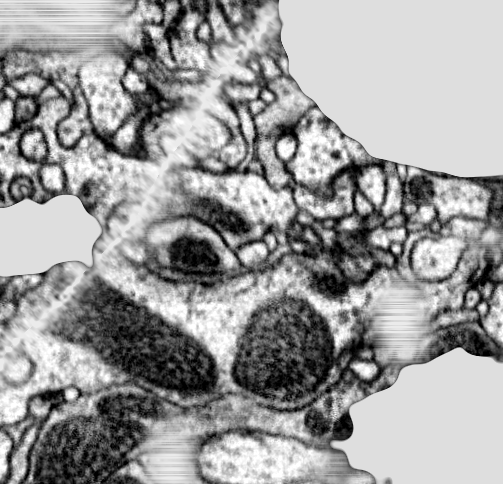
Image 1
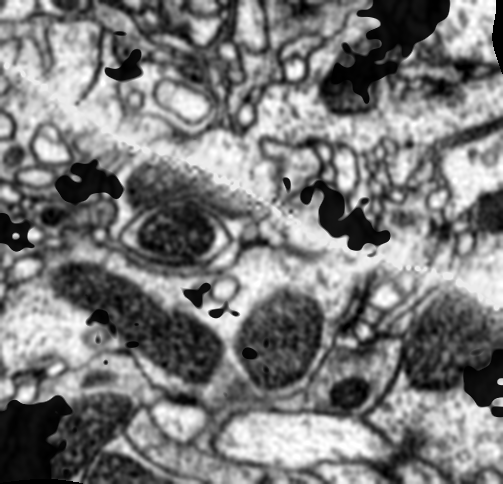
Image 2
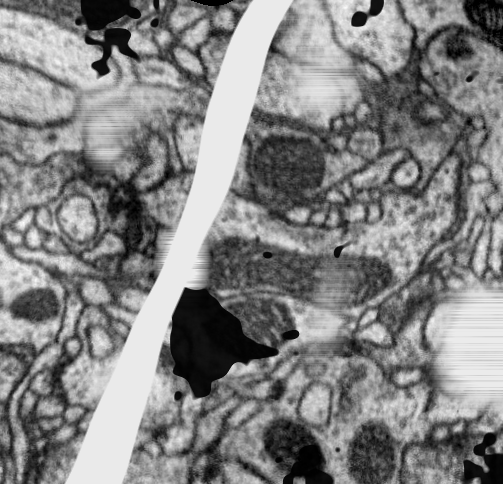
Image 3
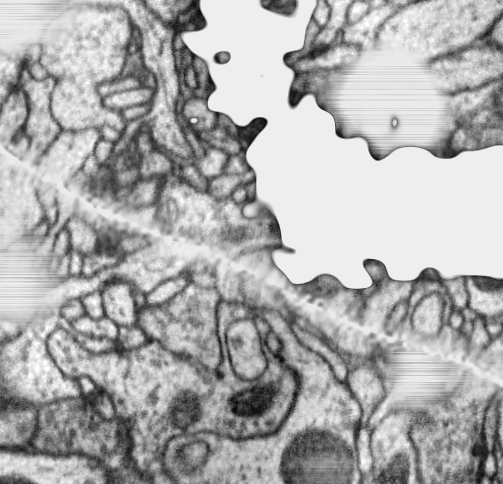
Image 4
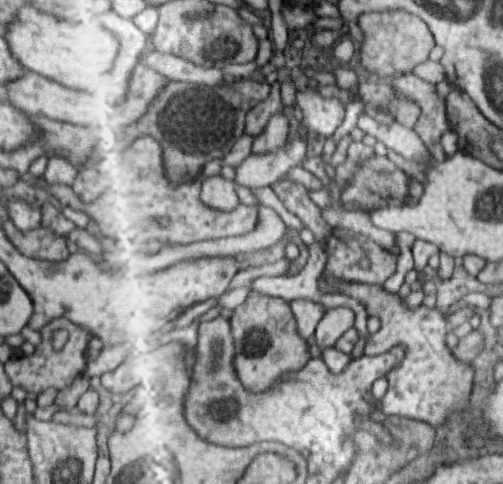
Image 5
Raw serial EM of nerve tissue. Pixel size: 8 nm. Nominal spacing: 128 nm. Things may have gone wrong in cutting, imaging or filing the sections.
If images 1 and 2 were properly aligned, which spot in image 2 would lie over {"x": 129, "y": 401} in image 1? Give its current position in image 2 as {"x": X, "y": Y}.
{"x": 118, "y": 375}

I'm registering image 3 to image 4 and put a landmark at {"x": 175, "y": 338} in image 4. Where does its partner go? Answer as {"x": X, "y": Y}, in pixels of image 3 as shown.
{"x": 380, "y": 390}

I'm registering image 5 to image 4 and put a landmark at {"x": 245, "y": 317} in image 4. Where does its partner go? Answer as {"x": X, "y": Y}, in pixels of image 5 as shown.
{"x": 216, "y": 325}

